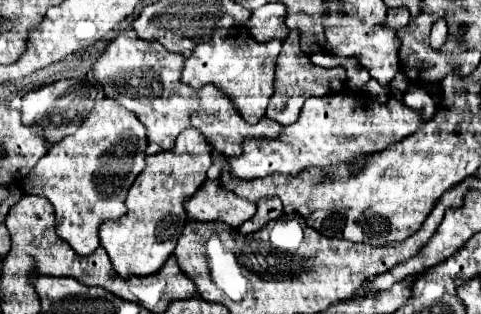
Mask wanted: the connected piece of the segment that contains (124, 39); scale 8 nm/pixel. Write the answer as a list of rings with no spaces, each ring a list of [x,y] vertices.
[[[134,30],[120,32],[94,64],[94,74],[106,96],[116,98],[122,106],[136,112],[148,128],[148,142],[156,142],[162,150],[170,150],[176,136],[186,128],[196,128],[206,136],[206,142],[220,154],[240,156],[246,138],[238,134],[238,108],[214,84],[196,90],[182,82],[186,58],[168,52],[158,42],[138,38]]]

